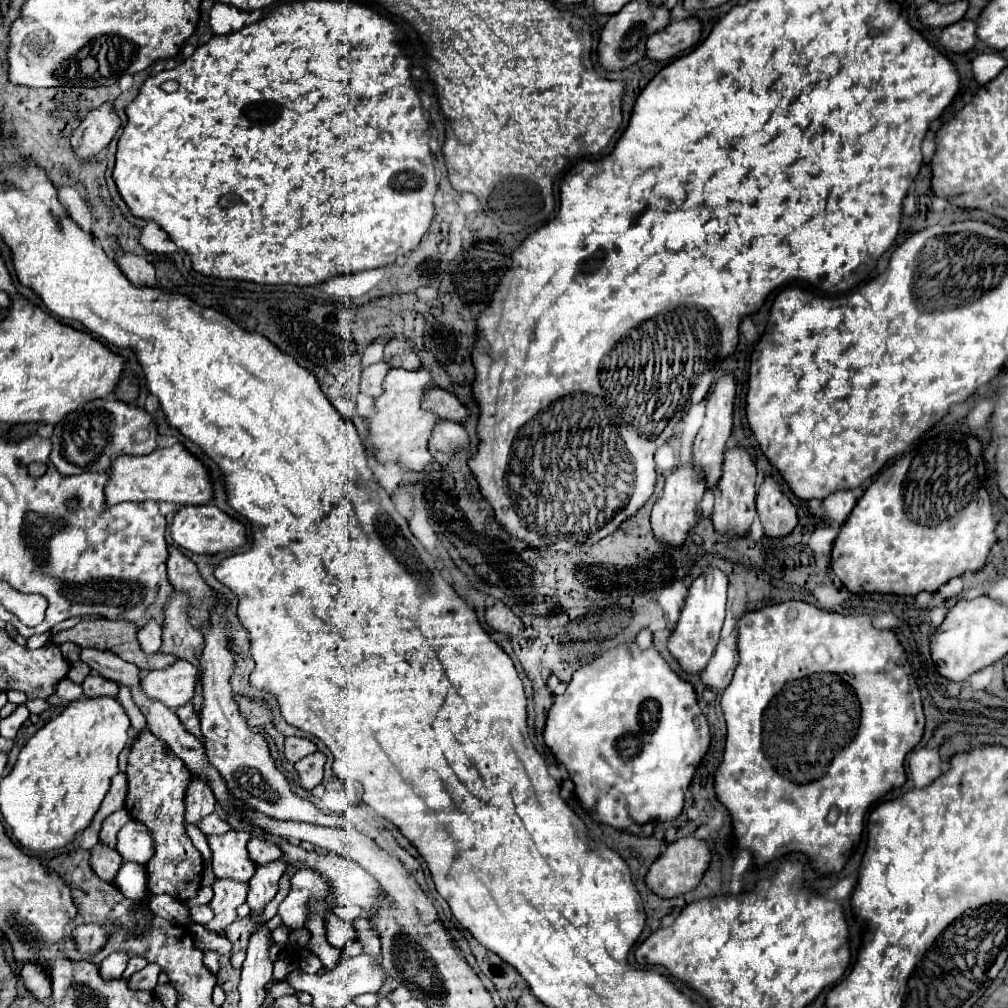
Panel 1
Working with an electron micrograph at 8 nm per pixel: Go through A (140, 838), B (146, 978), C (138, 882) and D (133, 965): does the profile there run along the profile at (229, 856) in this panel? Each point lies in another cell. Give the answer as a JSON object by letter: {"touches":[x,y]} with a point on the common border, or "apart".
{"A":"apart","B":"apart","C":"apart","D":"apart"}

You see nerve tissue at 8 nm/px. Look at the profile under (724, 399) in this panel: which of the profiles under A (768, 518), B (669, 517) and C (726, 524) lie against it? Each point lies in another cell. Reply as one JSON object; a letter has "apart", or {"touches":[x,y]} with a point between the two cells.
{"A":"apart","B":{"touches":[699,474]},"C":{"touches":[721,469]}}

